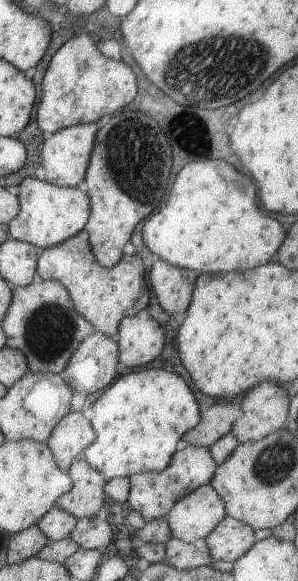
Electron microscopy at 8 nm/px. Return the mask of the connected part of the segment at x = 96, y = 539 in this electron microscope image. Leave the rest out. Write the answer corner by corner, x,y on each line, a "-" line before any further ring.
96,515
87,518
78,518
69,537
79,549
103,550
112,541
112,531
106,520

